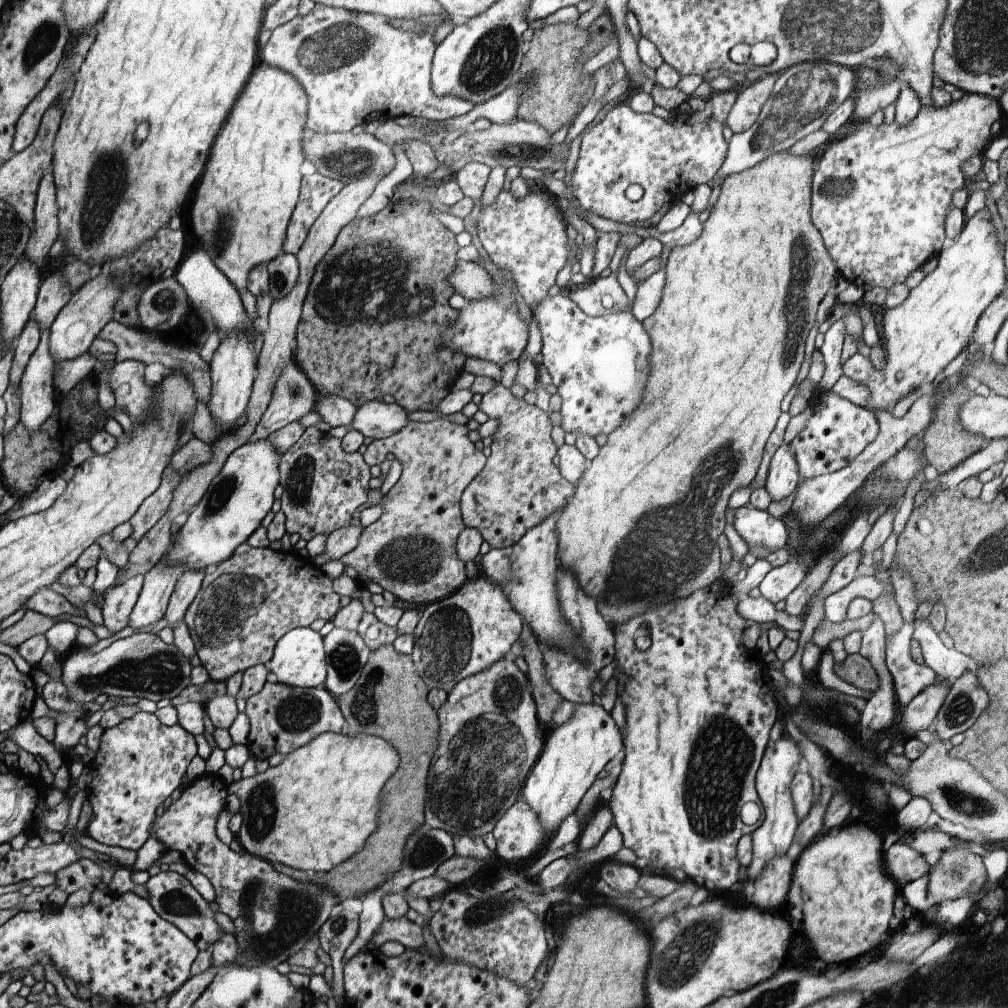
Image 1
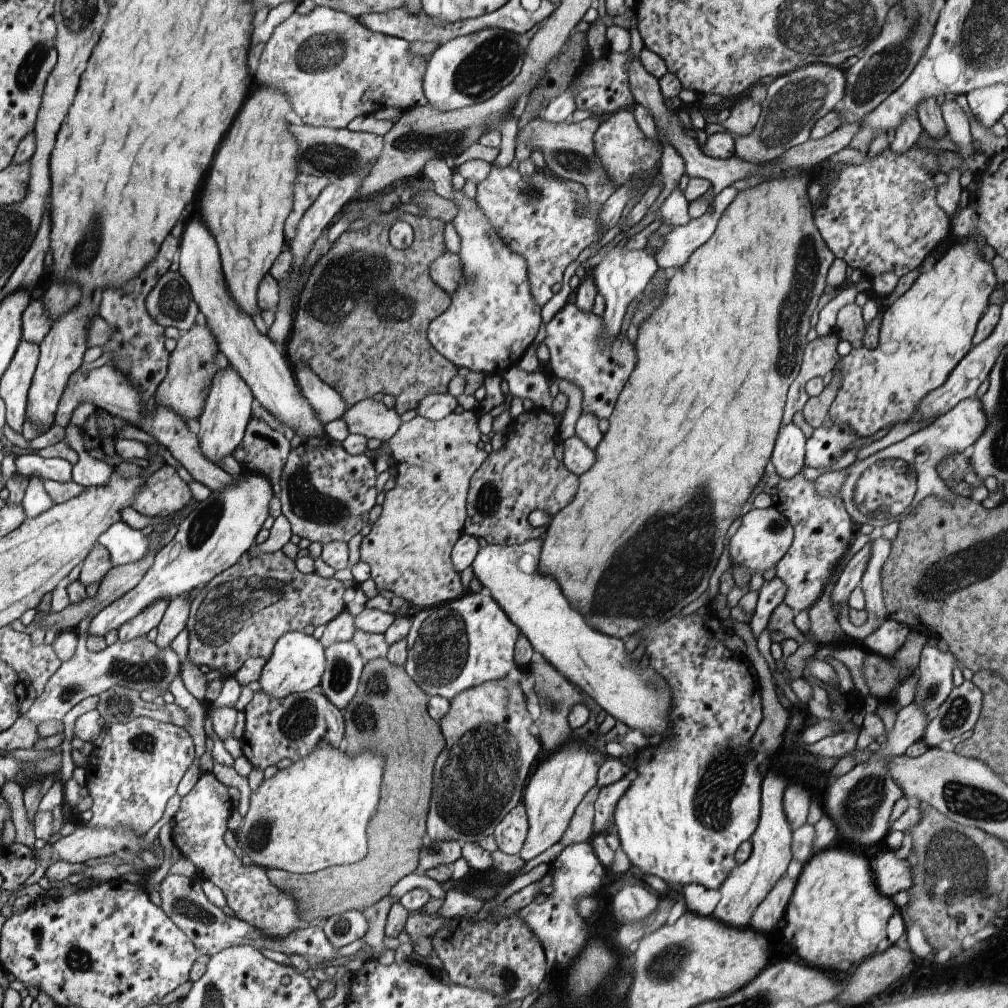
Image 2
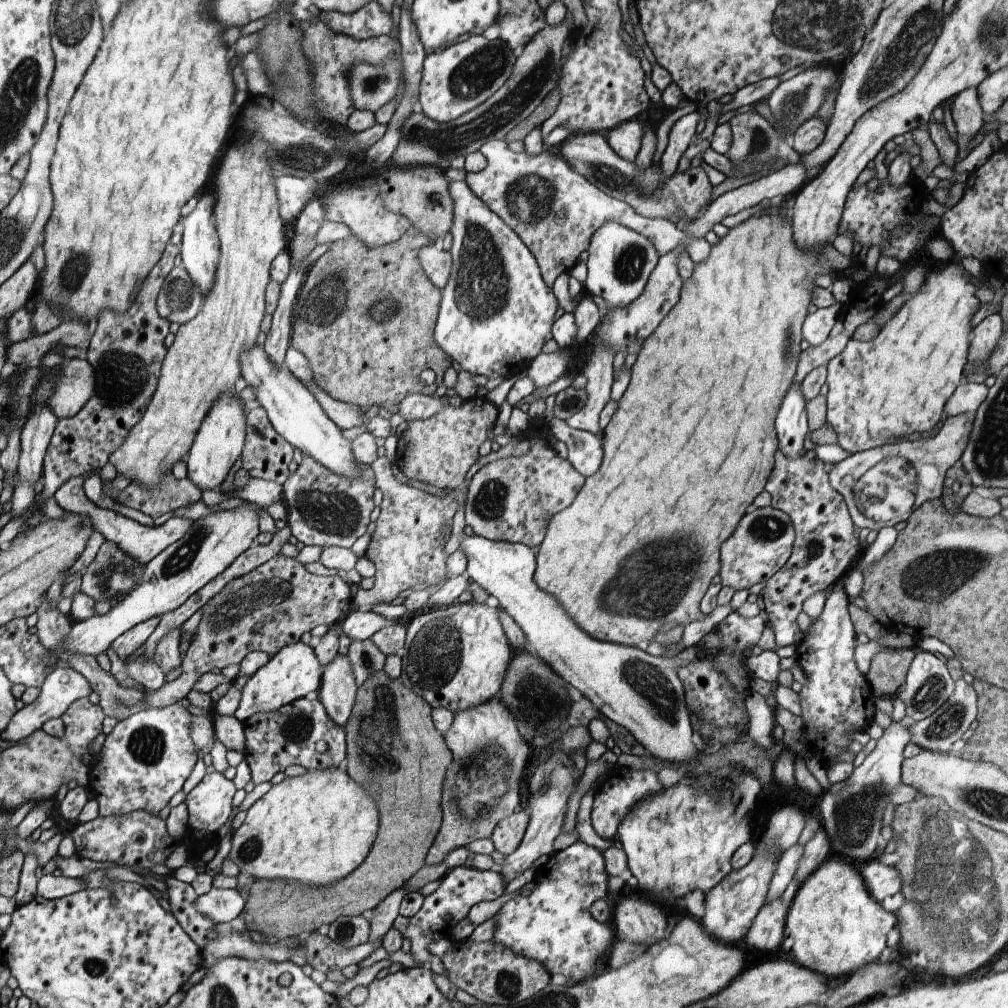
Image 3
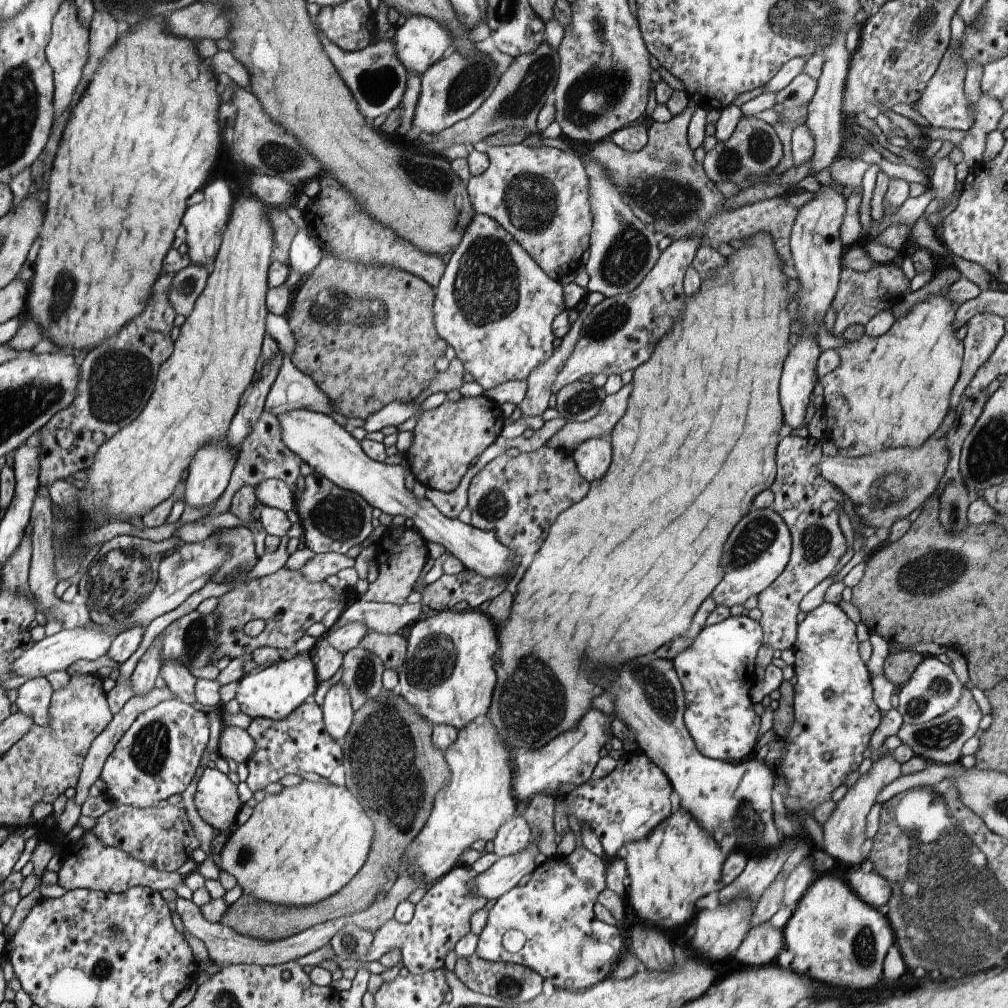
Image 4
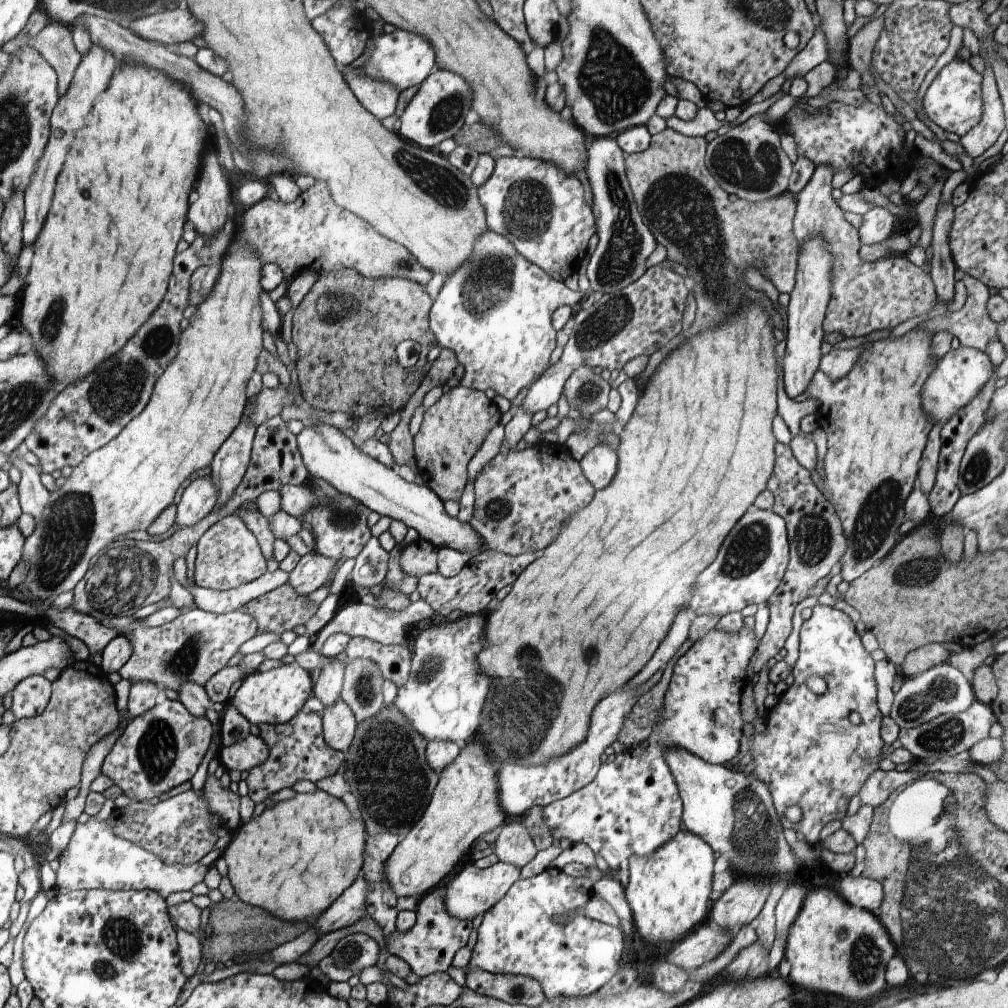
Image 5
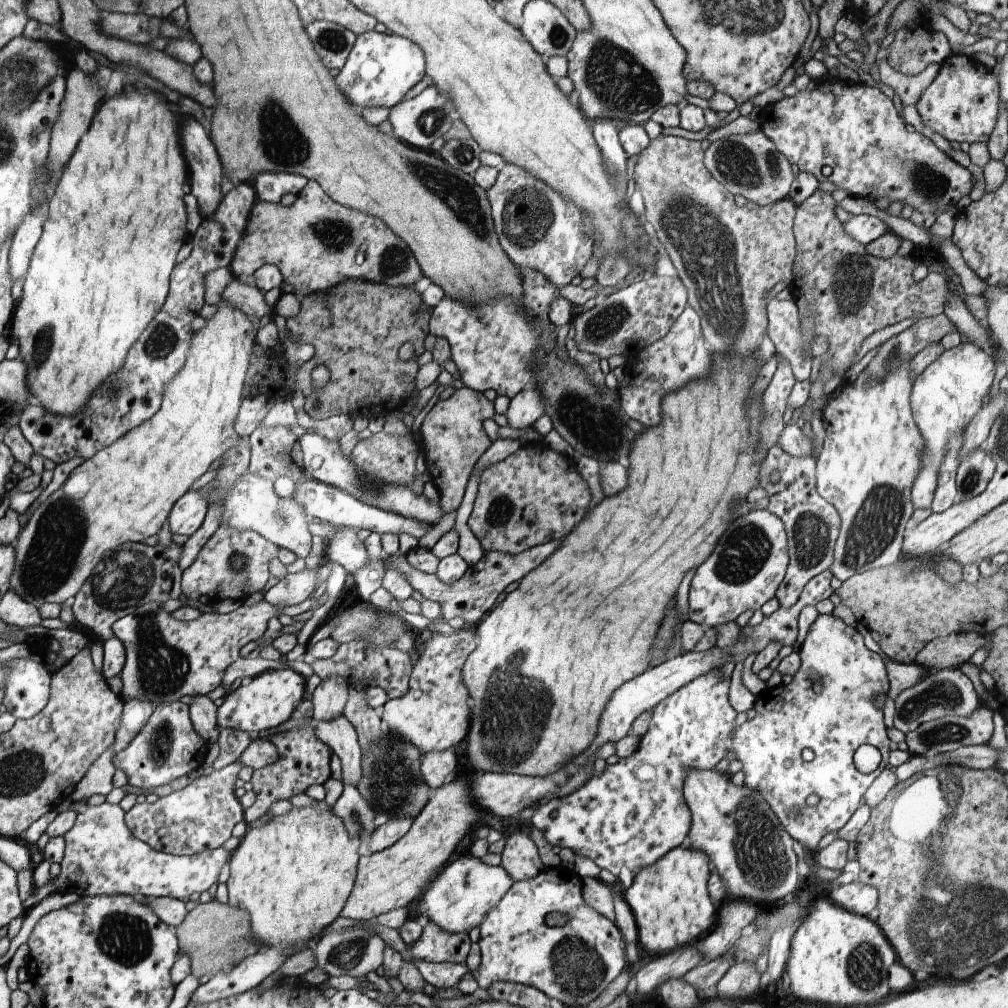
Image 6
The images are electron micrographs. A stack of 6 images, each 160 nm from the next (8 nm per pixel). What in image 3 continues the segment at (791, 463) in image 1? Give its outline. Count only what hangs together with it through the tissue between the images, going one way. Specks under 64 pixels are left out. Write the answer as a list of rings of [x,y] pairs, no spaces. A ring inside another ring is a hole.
[[[792,384],[785,394],[782,408],[776,418],[779,449],[789,459],[797,457],[809,444],[810,428],[805,409],[806,403],[801,387]]]

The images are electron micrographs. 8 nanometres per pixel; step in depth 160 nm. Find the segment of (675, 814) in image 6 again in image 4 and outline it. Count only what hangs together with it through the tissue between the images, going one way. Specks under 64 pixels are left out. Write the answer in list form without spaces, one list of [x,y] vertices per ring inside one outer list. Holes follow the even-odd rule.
[[[730,615],[722,622],[704,627],[685,652],[673,661],[685,694],[685,725],[704,756],[740,762],[754,755],[760,732],[760,717],[752,709],[750,689],[756,684],[755,662],[763,643],[761,624],[744,615]],[[642,751],[628,752],[617,760],[617,766],[607,777],[588,780],[566,797],[566,813],[576,816],[582,824],[589,824],[600,839],[605,857],[614,859],[616,852],[627,842],[642,840],[652,829],[667,819],[670,793],[673,790],[665,772]]]

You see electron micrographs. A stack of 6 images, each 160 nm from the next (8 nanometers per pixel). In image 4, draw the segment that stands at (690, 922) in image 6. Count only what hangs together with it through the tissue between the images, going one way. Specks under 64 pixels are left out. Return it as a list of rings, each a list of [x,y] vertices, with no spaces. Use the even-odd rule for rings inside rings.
[[[682,806],[667,819],[661,820],[642,840],[627,842],[625,847],[627,854],[624,860],[631,882],[625,895],[626,902],[633,906],[642,920],[659,929],[671,932],[676,925],[694,919],[698,911],[696,900],[716,894],[726,886],[721,874],[728,855],[720,849],[719,841]]]

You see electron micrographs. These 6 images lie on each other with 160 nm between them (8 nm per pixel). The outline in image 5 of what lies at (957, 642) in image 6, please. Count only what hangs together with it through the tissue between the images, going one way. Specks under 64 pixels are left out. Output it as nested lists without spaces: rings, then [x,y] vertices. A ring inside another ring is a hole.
[[[928,643],[910,651],[901,664],[899,670],[906,678],[926,672],[930,667],[947,662],[951,652],[946,650],[942,643]]]

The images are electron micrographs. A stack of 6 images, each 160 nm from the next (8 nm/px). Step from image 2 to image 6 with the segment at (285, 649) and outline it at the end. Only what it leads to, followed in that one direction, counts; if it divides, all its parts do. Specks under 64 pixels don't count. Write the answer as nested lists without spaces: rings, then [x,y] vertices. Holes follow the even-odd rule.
[[[290,667],[265,670],[224,696],[224,703],[217,708],[217,723],[222,729],[237,728],[248,731],[252,736],[264,730],[278,728],[280,724],[288,722],[288,718],[304,698],[304,690],[304,678]]]

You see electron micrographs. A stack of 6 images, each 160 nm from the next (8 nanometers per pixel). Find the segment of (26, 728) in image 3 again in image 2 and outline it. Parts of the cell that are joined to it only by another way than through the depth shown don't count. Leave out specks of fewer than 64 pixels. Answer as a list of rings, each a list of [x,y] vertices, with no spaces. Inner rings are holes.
[[[88,620],[80,621],[75,630],[79,636],[78,649],[72,658],[61,663],[60,668],[50,677],[43,694],[28,703],[25,711],[28,718],[36,719],[38,722],[52,718],[62,720],[62,717],[84,698],[100,696],[112,687],[124,687],[139,693],[143,690],[152,690],[162,694],[178,676],[181,663],[170,647],[161,649],[144,635],[129,641],[118,640],[107,646],[99,656],[87,648],[87,630]]]

